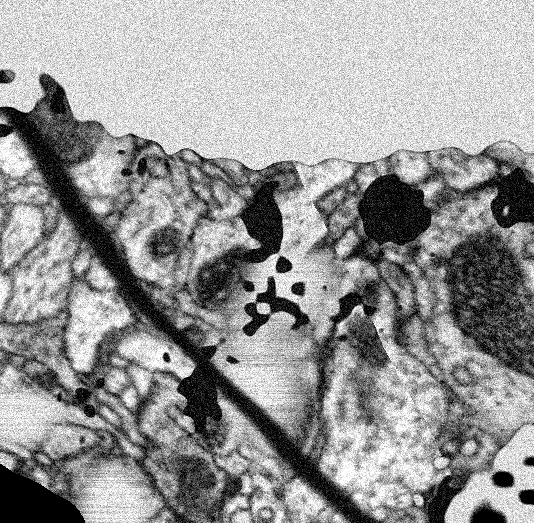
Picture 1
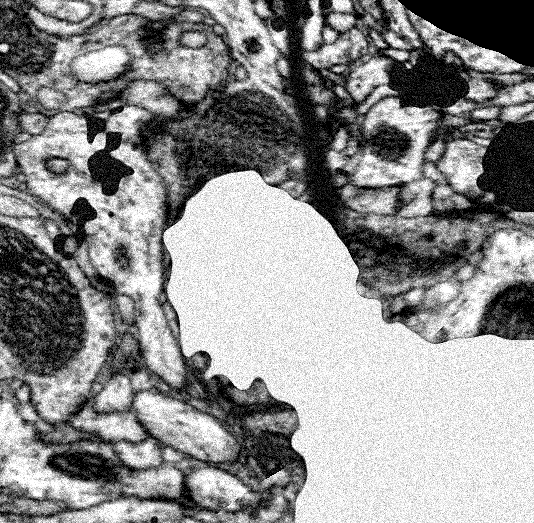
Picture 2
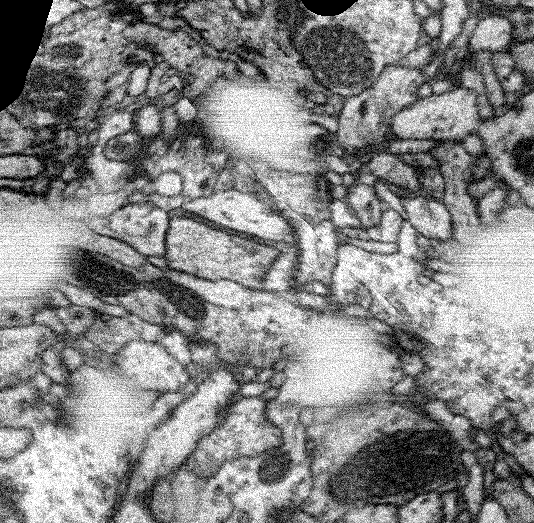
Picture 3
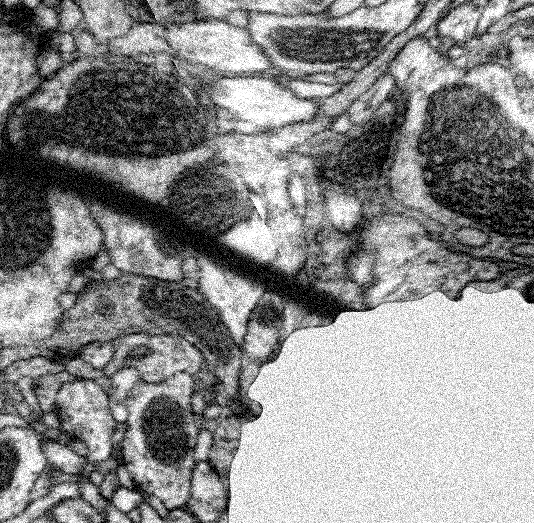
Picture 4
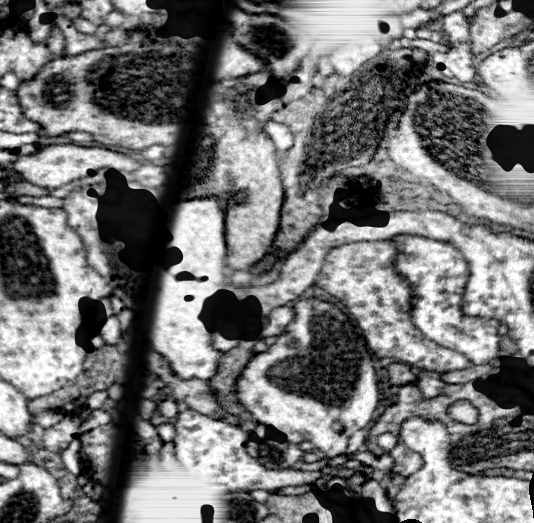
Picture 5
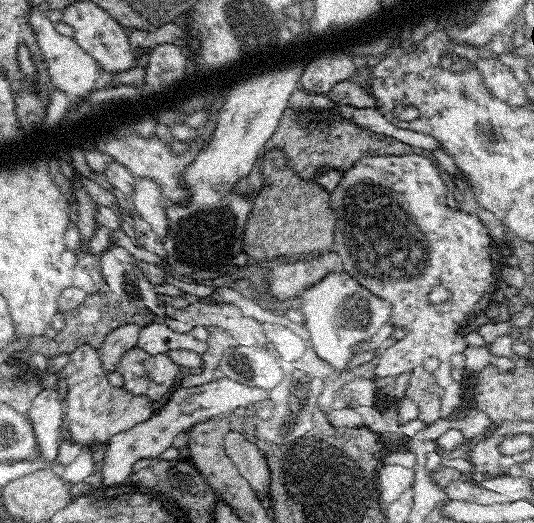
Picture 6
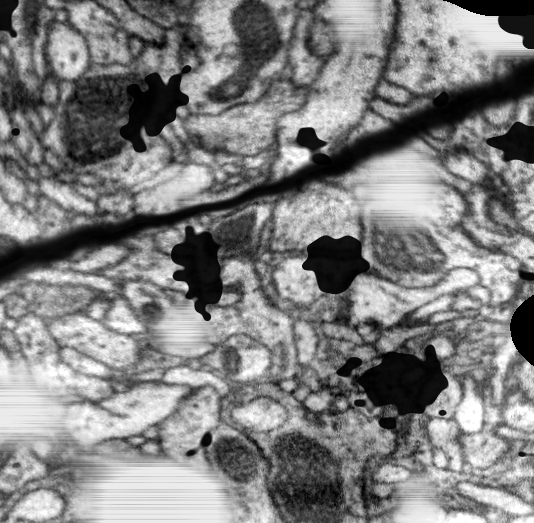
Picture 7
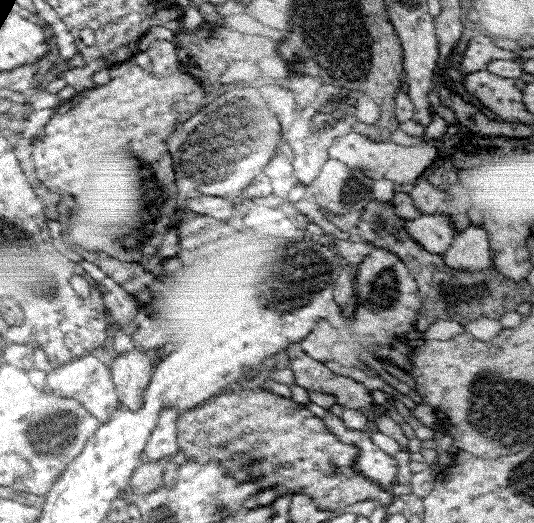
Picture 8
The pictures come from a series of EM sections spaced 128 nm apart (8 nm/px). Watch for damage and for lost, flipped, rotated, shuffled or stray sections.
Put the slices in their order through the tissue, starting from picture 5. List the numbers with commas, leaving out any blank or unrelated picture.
5, 4, 2, 1, 8, 6, 7, 3

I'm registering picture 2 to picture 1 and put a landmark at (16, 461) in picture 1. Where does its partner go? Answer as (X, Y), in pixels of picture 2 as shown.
(424, 39)

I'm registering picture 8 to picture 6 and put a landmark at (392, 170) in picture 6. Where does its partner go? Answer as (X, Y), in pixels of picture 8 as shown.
(102, 238)

